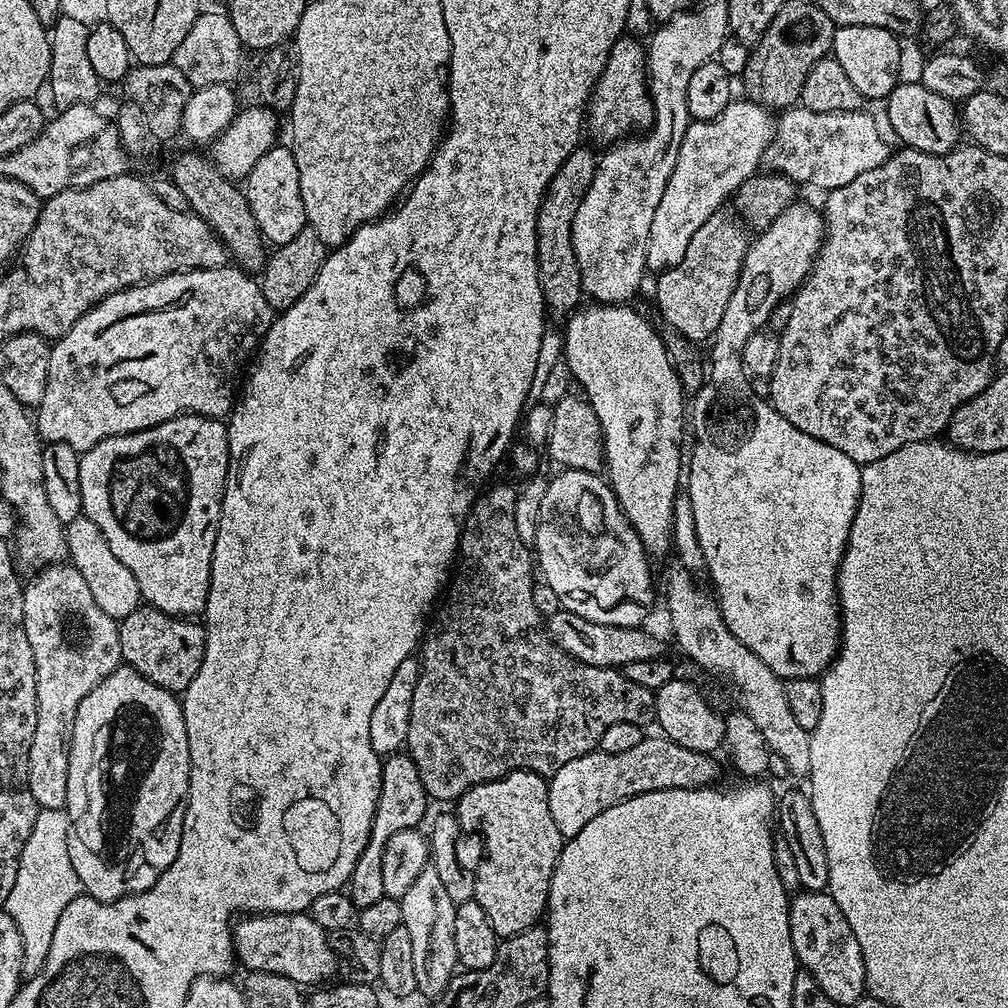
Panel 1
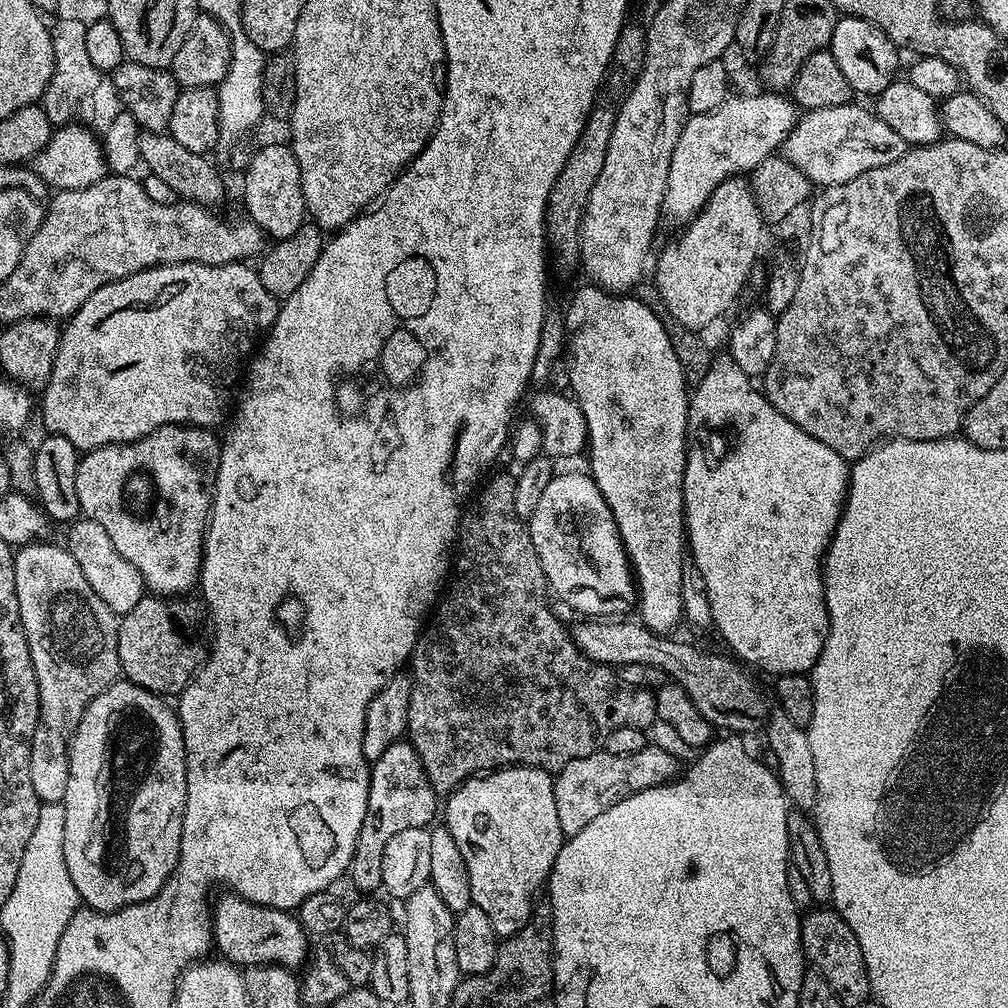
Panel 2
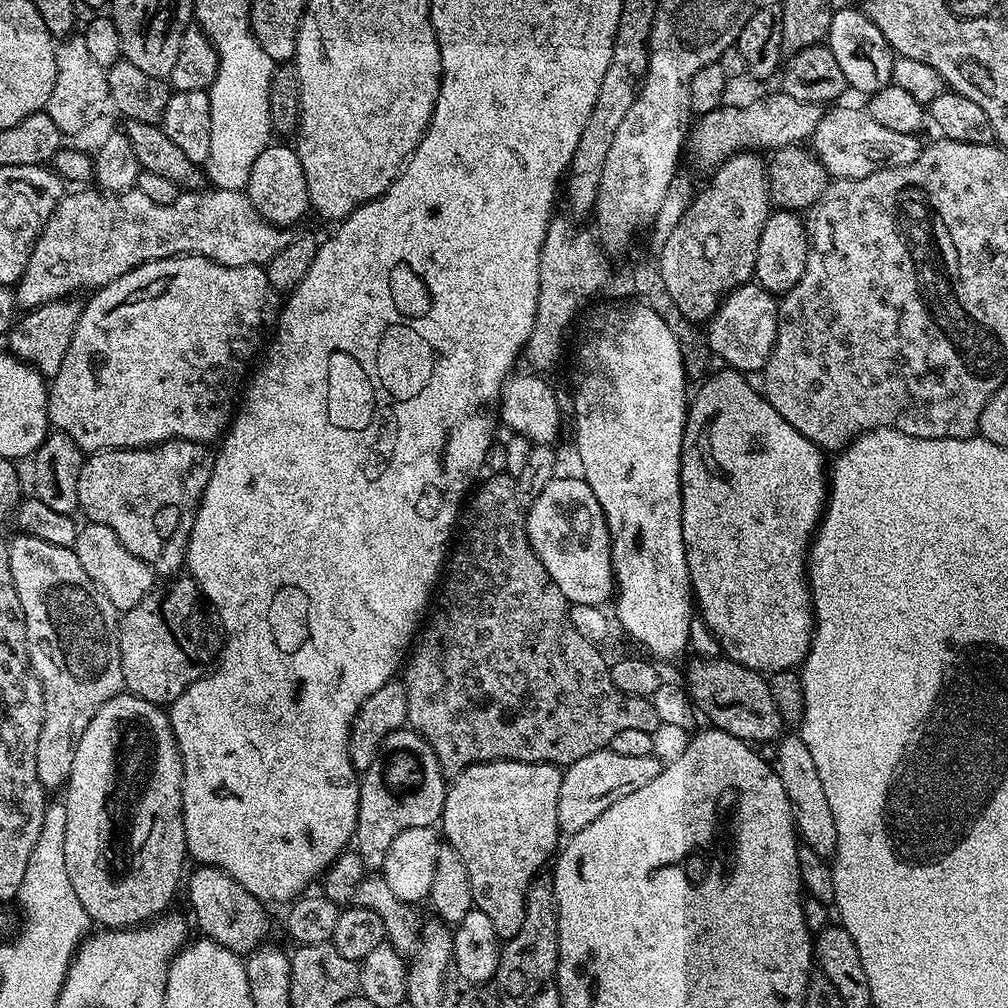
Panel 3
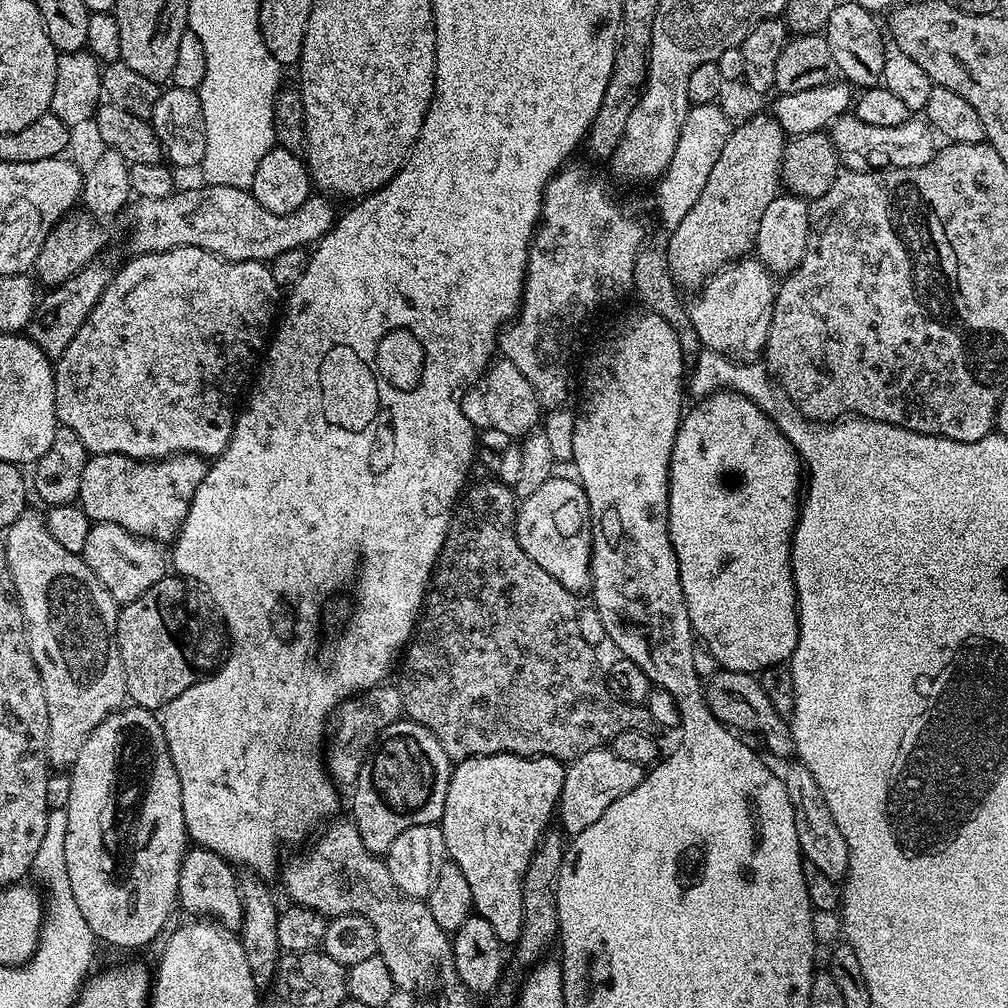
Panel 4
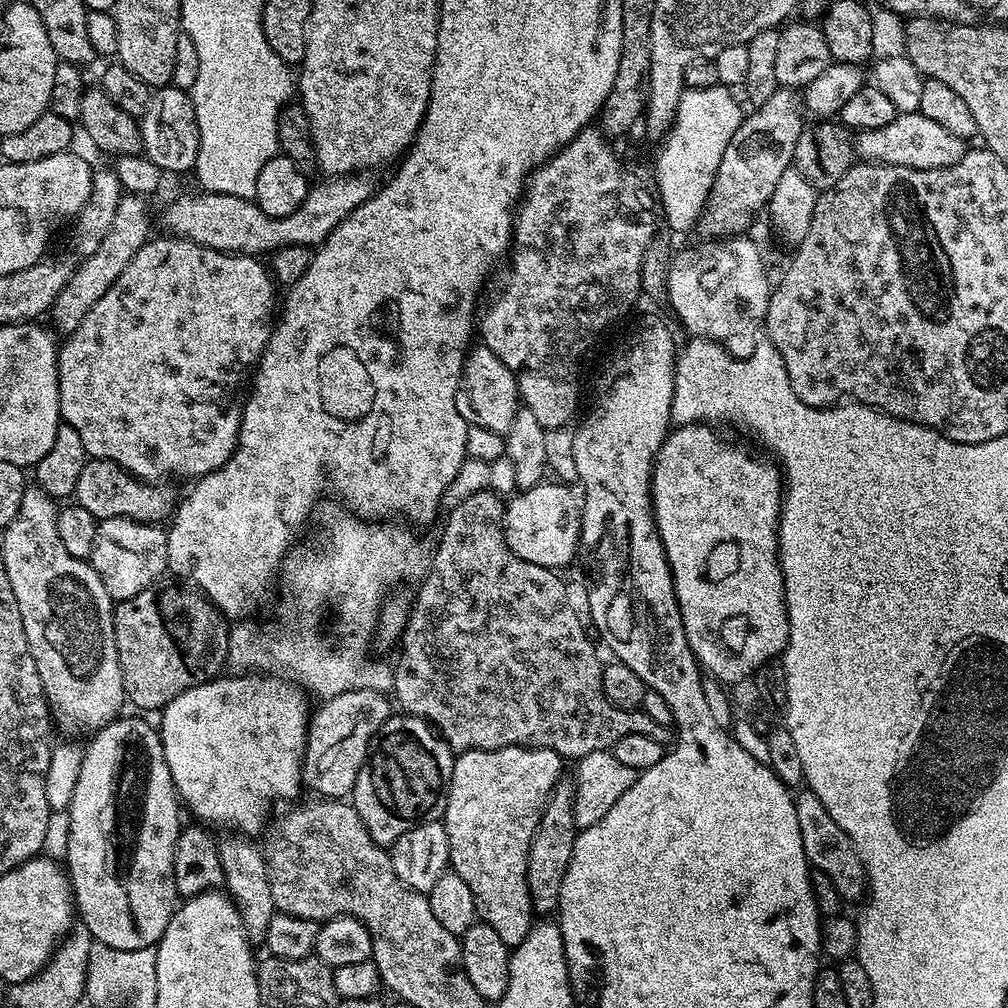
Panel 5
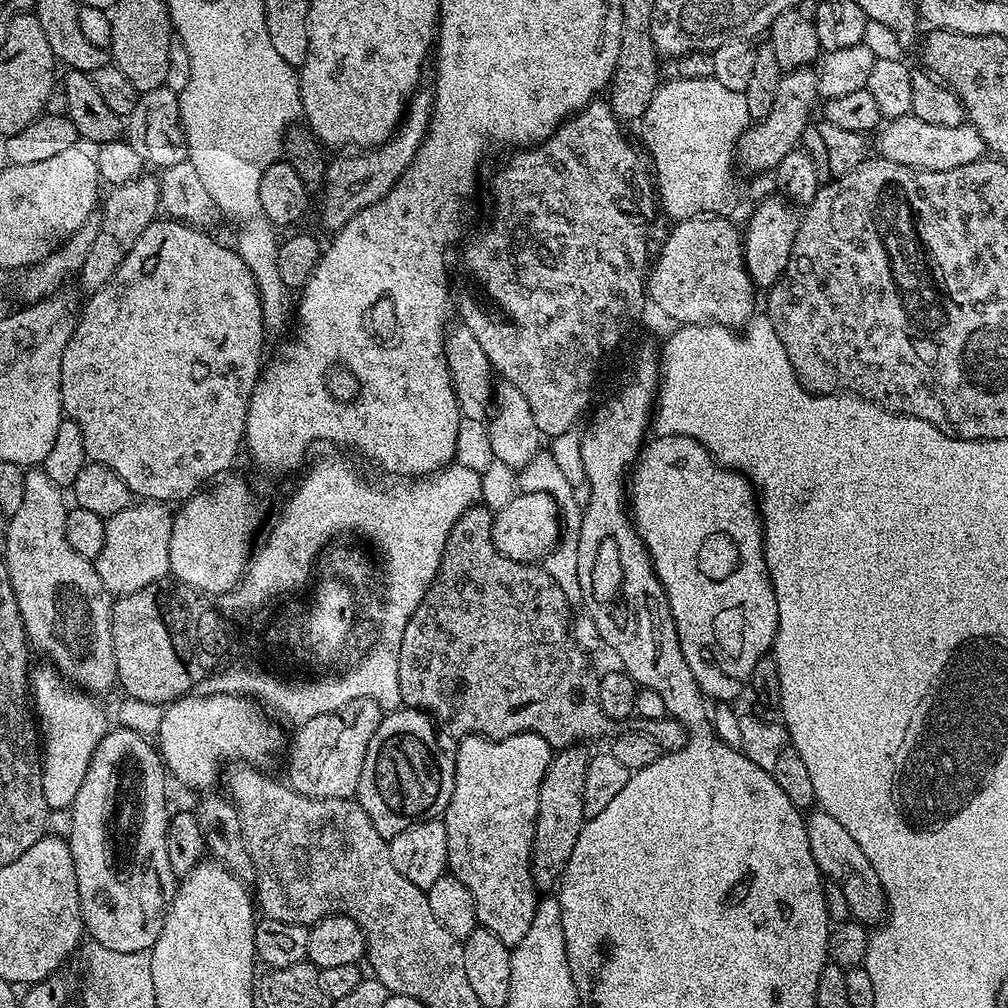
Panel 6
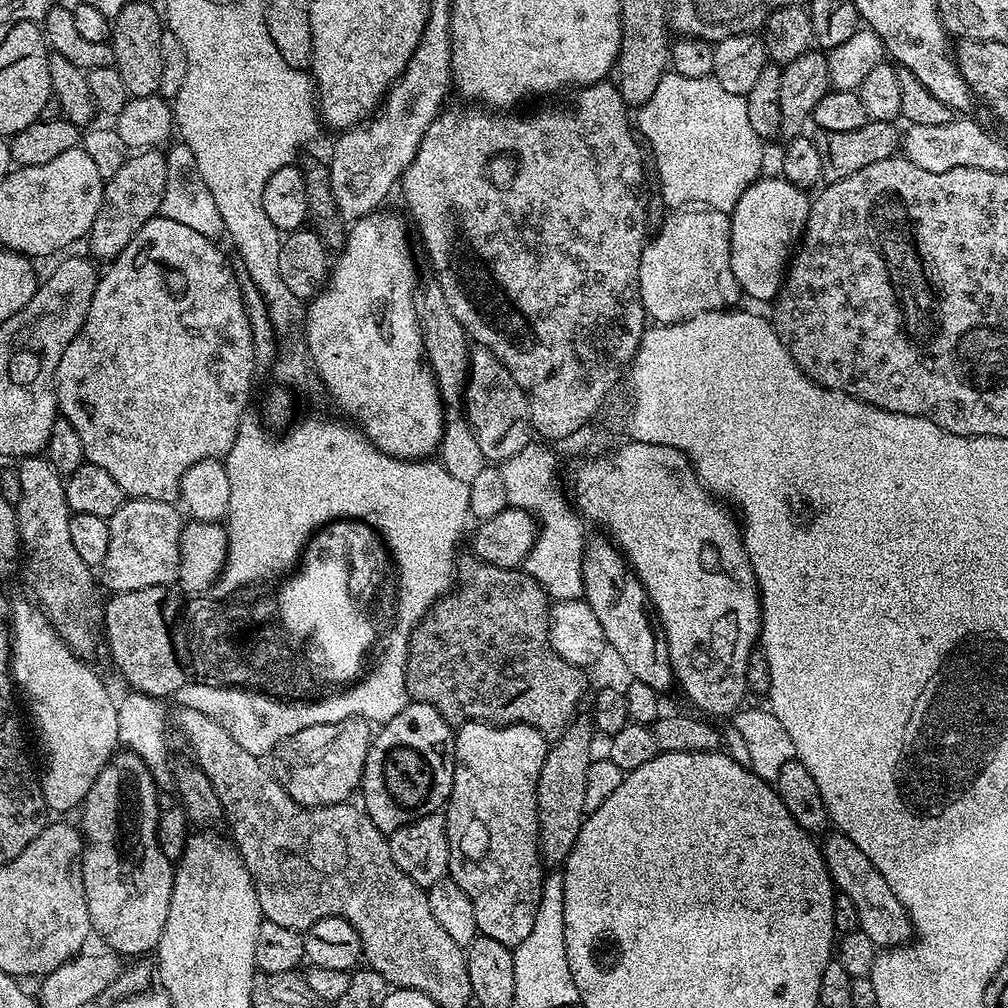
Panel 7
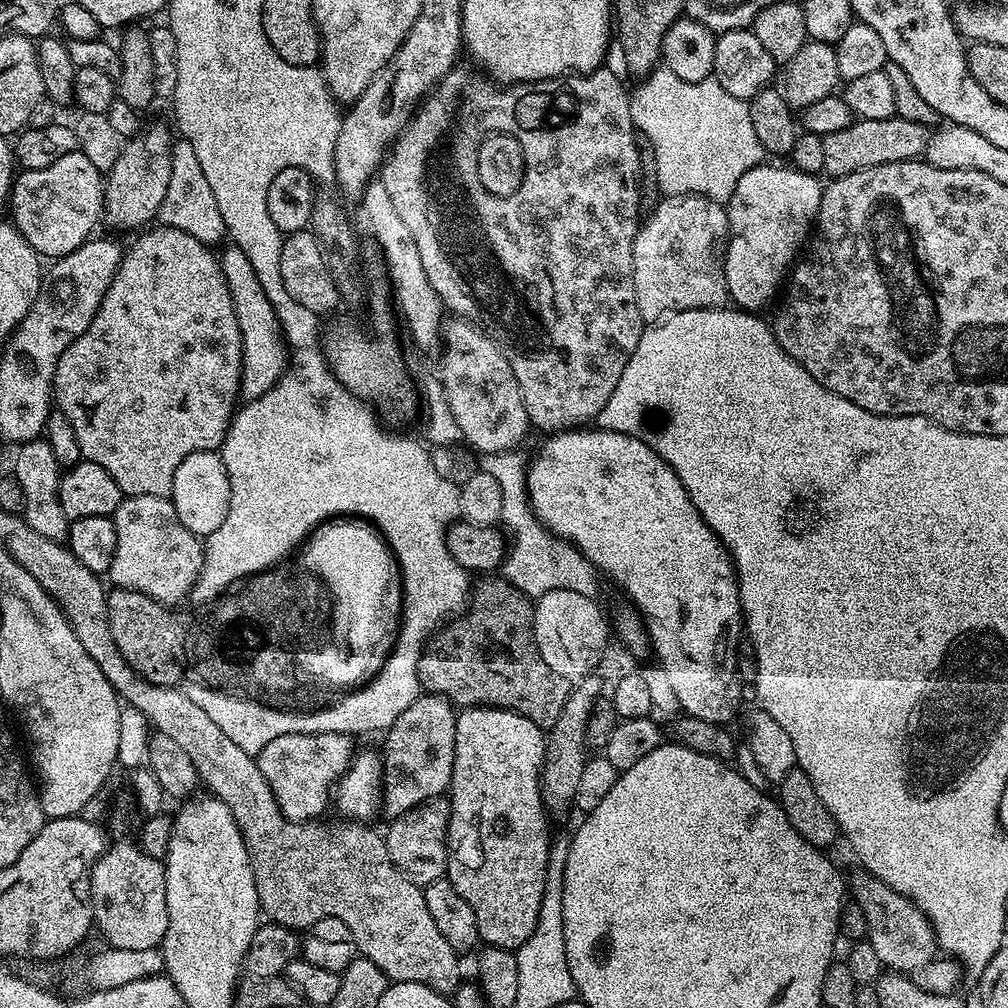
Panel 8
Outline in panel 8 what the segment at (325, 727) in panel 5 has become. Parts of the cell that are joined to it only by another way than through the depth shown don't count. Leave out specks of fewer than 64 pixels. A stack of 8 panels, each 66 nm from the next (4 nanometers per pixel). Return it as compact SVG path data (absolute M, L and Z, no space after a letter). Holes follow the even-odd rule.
M295 732L266 742L254 759L270 786L282 814L295 824L315 821L330 808L336 782L348 769L354 755L353 737L343 732Z

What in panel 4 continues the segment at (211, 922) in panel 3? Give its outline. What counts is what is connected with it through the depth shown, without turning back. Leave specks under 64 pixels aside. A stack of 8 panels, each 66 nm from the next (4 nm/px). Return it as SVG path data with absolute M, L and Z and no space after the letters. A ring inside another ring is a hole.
M199 846L189 847L178 870L176 898L179 907L193 912L193 917L211 918L225 930L239 929L244 923L244 907L240 897L240 880L236 872L237 869L218 854L214 854L214 850L206 850Z

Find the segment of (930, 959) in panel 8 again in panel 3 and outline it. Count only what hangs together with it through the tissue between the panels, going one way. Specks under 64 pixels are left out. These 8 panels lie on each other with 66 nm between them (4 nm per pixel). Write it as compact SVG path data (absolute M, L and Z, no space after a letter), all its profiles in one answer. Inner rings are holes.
M798 734L781 735L776 748L774 767L786 794L790 798L792 816L796 819L796 831L805 847L814 850L814 854L831 858L836 854L838 832L834 826L834 814L830 814L830 802L826 799L826 790L822 790L822 778L818 778L818 766L814 766L814 757L806 750L806 742Z

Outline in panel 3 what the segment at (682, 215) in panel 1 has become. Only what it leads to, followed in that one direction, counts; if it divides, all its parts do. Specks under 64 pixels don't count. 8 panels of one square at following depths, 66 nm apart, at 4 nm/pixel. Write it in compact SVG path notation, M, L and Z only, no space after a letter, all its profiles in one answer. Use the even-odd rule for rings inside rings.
M779 90L773 92L773 96L768 96L765 100L752 100L741 108L721 106L699 117L691 125L686 137L687 155L692 155L692 160L698 167L715 170L721 162L738 152L764 150L760 148L775 150L788 144L807 141L820 121L821 105L790 98L790 94Z

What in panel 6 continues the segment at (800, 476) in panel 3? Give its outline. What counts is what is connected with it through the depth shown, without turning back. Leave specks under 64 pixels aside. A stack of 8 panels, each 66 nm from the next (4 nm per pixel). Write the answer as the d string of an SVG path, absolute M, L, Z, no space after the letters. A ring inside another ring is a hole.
M656 436L655 438L649 439L645 443L644 447L640 449L640 456L636 459L635 465L630 473L630 515L632 517L632 522L636 526L636 532L640 535L640 539L643 540L646 550L648 551L648 557L652 559L652 565L656 571L656 577L662 582L664 587L664 593L668 599L668 605L670 606L670 614L674 618L674 626L678 632L678 642L682 646L682 658L686 658L686 666L690 666L690 674L694 676L694 682L698 682L698 686L701 691L704 692L705 697L709 701L719 702L735 701L735 696L739 694L740 691L746 688L746 685L749 683L751 678L752 671L754 666L757 665L758 660L763 656L769 655L772 650L773 644L776 643L776 630L778 628L778 608L776 606L776 595L772 589L772 579L768 576L768 567L764 561L764 525L760 523L760 510L758 507L758 496L754 491L751 480L742 472L737 472L730 468L725 468L712 459L712 455L704 449L700 443L694 438L689 436Z

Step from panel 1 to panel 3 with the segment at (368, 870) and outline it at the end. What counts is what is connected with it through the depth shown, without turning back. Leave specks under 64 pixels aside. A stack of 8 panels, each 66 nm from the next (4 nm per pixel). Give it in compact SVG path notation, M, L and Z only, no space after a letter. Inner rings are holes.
M411 728L394 730L384 739L374 762L363 769L359 781L354 851L365 869L383 869L386 850L390 850L390 842L394 842L402 830L414 830L414 826L431 828L441 823L448 793L446 773L426 738Z

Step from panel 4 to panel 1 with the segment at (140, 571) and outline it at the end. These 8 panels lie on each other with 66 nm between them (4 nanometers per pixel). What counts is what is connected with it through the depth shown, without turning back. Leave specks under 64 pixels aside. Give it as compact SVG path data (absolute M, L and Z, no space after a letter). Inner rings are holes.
M81 514L74 518L74 522L65 524L64 537L68 547L67 559L78 570L78 574L82 574L90 594L94 594L94 602L98 602L104 613L110 614L110 618L119 622L127 618L134 609L141 607L138 581L134 579L134 574L130 574L125 564L111 552L106 538L102 538L102 530L98 530L98 526L94 526L88 516Z

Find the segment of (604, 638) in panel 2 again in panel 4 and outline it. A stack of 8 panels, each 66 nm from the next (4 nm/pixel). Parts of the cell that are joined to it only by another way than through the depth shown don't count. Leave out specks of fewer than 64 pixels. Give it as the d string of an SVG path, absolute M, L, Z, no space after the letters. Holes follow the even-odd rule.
M717 670L706 682L706 699L714 718L740 734L757 732L768 743L769 750L777 756L777 761L788 762L796 756L791 723L774 710L773 703L753 673Z

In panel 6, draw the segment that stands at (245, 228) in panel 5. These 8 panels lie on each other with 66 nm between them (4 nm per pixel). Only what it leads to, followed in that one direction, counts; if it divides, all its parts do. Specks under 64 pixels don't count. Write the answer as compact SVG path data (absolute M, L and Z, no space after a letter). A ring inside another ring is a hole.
M417 91L408 103L399 128L391 140L380 144L377 148L365 148L351 154L340 154L328 165L328 178L324 181L324 190L320 200L320 224L324 228L338 230L358 214L358 210L366 210L366 206L374 206L374 202L390 194L392 187L400 181L402 174L414 162L424 137L428 135L428 123L432 120L431 91Z

